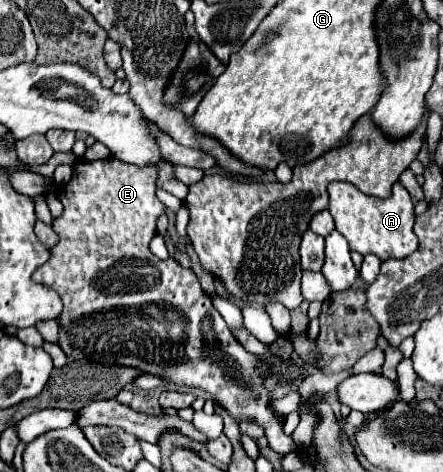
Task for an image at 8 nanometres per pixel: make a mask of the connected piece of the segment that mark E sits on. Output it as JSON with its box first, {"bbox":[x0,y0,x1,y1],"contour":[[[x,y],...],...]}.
{"bbox":[33,157,295,455],"contour":[[[115,157],[99,161],[79,159],[73,165],[71,181],[57,189],[63,213],[53,219],[51,225],[59,233],[59,241],[51,249],[49,261],[33,273],[33,281],[57,291],[63,301],[63,311],[57,317],[59,347],[71,359],[133,367],[145,375],[157,375],[167,383],[197,387],[237,421],[253,417],[253,421],[263,427],[269,447],[279,455],[287,455],[295,449],[295,443],[285,435],[285,423],[271,409],[269,389],[265,387],[269,363],[245,351],[243,345],[235,341],[191,269],[181,267],[173,259],[161,261],[149,253],[149,241],[155,235],[155,219],[165,209],[155,195],[155,177],[155,169],[135,167]]]}

